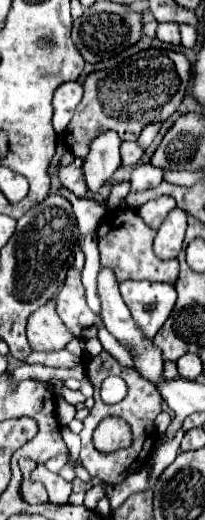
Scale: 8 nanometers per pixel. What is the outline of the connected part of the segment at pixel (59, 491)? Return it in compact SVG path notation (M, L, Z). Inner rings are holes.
M38 464L32 472L32 476L36 476L48 490L48 498L50 502L54 504L66 504L68 502L68 496L72 492L72 484L66 482L64 478L60 478L58 474L52 474L50 470L46 470L44 464Z

